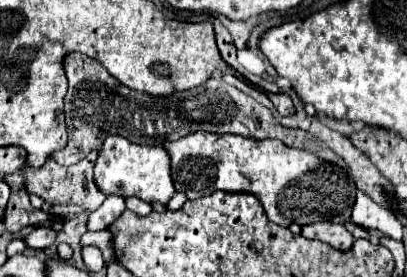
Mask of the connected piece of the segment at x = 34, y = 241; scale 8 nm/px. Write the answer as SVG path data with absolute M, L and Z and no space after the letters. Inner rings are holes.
M39 225L25 237L25 241L33 249L45 249L55 243L55 237L57 237L57 231L51 225Z

